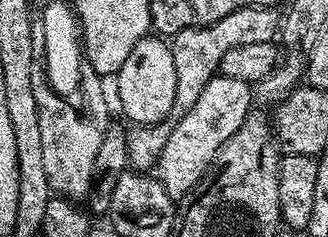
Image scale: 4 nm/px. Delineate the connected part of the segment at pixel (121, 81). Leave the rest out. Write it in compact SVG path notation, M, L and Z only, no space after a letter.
M160 35L144 36L135 42L135 50L127 54L127 62L123 62L117 71L115 83L121 108L127 119L134 120L134 125L148 126L168 120L175 102L175 58L172 47Z

